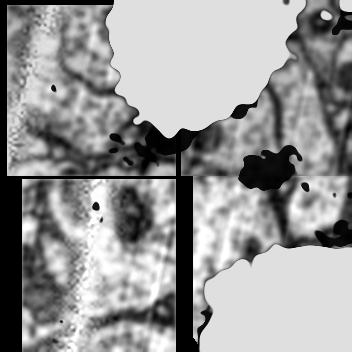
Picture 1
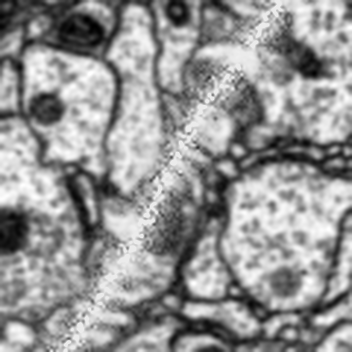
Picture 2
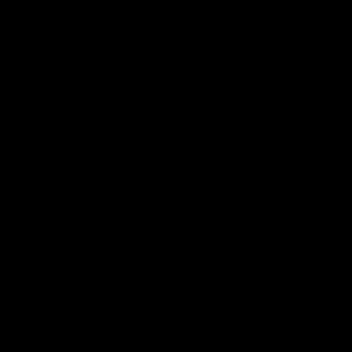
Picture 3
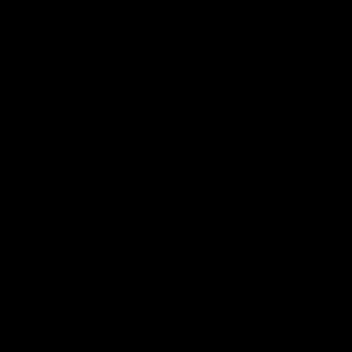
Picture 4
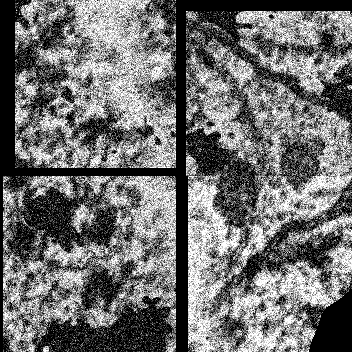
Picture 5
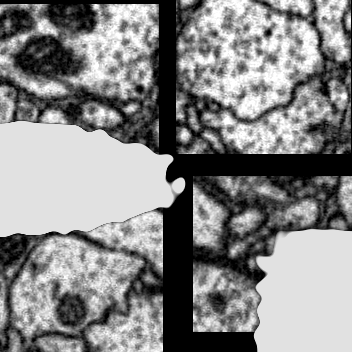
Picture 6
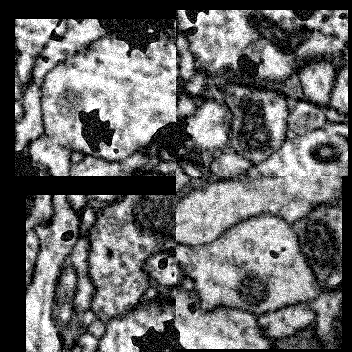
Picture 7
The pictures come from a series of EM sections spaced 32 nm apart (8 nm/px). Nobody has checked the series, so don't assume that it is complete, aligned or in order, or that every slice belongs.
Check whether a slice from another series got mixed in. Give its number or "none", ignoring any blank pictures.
5

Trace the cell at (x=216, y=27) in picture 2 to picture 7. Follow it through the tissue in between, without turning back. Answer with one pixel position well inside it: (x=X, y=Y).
(x=308, y=117)

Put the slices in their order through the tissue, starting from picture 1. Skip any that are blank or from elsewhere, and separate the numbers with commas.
1, 6, 2, 7

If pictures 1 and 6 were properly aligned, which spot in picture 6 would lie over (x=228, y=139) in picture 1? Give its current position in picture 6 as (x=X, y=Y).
(x=82, y=292)

